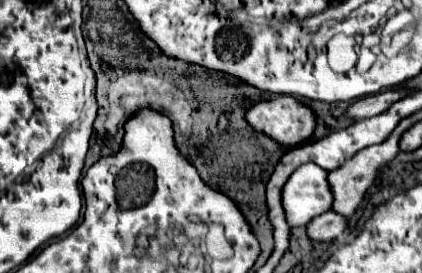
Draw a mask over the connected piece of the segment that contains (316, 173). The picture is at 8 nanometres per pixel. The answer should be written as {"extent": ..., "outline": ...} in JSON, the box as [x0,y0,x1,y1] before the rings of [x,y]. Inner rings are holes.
{"extent":[281,163,333,227],"outline":[[[313,163],[295,169],[281,191],[281,205],[291,227],[307,225],[313,217],[331,209],[333,195],[327,183],[327,171]]]}

